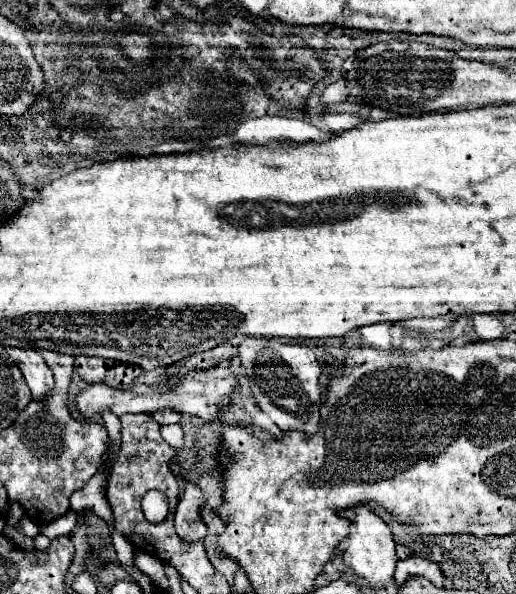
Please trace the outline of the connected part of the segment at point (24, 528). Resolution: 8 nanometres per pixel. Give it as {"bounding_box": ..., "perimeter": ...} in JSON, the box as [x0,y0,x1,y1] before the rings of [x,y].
{"bounding_box":[18,517,39,539],"perimeter":[[[24,517],[18,524],[20,529],[27,537],[34,539],[39,534],[39,527],[28,517]]]}

